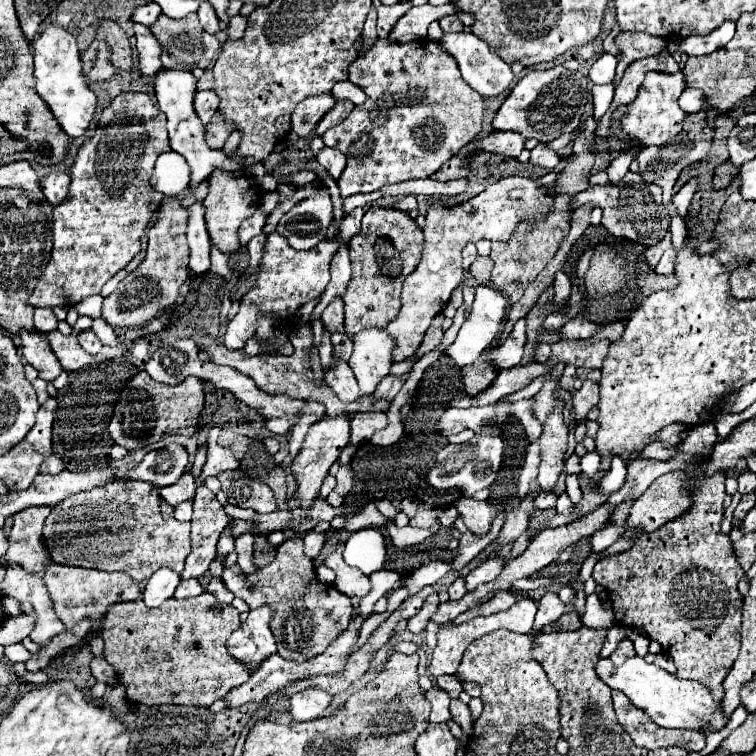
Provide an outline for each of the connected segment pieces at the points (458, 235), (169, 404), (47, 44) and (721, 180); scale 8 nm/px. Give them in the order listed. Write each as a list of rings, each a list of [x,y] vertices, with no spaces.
[[[509,176],[501,178],[495,184],[489,184],[479,196],[471,198],[465,204],[445,208],[439,202],[429,206],[427,222],[423,226],[425,246],[419,266],[413,274],[405,278],[403,294],[401,294],[401,312],[397,318],[387,326],[397,340],[397,348],[393,350],[393,360],[401,362],[409,358],[423,342],[425,332],[431,328],[433,318],[443,312],[447,306],[451,292],[461,282],[461,250],[467,242],[477,240],[499,240],[509,242],[511,234],[515,232],[519,222],[539,222],[545,220],[553,206],[553,196],[549,188],[533,178],[523,176]]]
[[[139,372],[135,378],[127,382],[119,396],[113,418],[109,422],[109,434],[115,444],[127,450],[145,448],[147,444],[159,442],[167,434],[191,436],[195,432],[195,416],[199,414],[201,408],[203,408],[201,380],[189,376],[179,386],[165,386],[161,382],[155,382],[147,372]]]
[[[47,26],[37,40],[33,42],[35,54],[35,90],[49,106],[51,114],[59,122],[61,130],[71,136],[79,138],[91,126],[97,108],[97,96],[89,88],[87,78],[83,74],[83,62],[77,48],[75,38],[63,26]]]
[[[725,162],[723,166],[719,166],[719,168],[715,170],[715,178],[713,178],[713,186],[715,186],[715,190],[723,190],[723,188],[727,188],[737,172],[739,172],[739,168],[733,166],[731,162]]]

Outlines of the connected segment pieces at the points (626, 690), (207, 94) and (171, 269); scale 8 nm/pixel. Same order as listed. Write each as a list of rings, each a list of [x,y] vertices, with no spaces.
[[[635,656],[625,660],[619,668],[611,664],[609,658],[597,662],[597,676],[613,690],[621,690],[637,708],[645,710],[663,728],[689,728],[689,730],[721,730],[729,718],[723,714],[723,704],[715,702],[711,692],[697,682],[679,680],[677,676],[647,664],[643,658]]]
[[[213,90],[197,92],[197,94],[195,94],[195,102],[193,102],[193,106],[195,106],[195,112],[197,112],[199,120],[201,120],[203,124],[207,124],[207,122],[213,118],[213,114],[217,112],[219,96],[217,96]]]
[[[165,196],[155,218],[155,224],[149,228],[149,246],[147,258],[117,286],[117,290],[103,300],[101,318],[113,328],[141,328],[149,324],[157,314],[173,306],[179,296],[181,284],[189,278],[189,250],[187,250],[187,220],[189,210],[181,204],[177,196]]]

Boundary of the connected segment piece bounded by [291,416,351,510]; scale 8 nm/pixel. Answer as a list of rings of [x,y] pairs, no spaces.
[[[323,416],[317,424],[313,424],[313,428],[309,428],[309,434],[307,434],[299,454],[291,462],[291,472],[297,480],[295,498],[301,502],[303,510],[309,510],[313,506],[313,502],[319,496],[319,488],[321,488],[323,478],[327,476],[329,468],[337,462],[341,450],[349,444],[349,422],[351,422],[351,418],[347,418],[347,416],[337,416],[337,418]]]

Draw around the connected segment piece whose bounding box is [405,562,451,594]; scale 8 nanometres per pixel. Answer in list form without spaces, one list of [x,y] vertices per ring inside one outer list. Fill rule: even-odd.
[[[429,562],[429,564],[423,564],[423,566],[417,568],[411,576],[407,576],[405,588],[409,590],[409,594],[417,594],[417,592],[423,590],[425,586],[435,584],[435,582],[437,582],[439,578],[443,578],[449,570],[451,570],[451,564],[447,564],[447,562]]]

